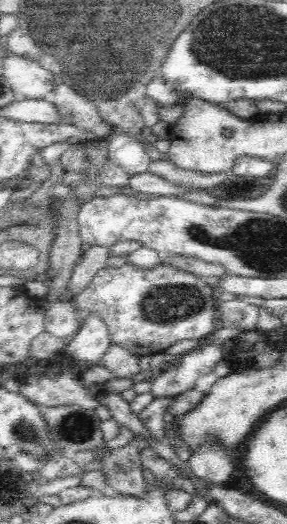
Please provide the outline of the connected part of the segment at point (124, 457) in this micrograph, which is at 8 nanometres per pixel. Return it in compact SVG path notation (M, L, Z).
M135 436L127 445L106 455L103 473L109 490L120 495L145 497L149 491L149 479L138 457L138 450L146 448L150 440Z

